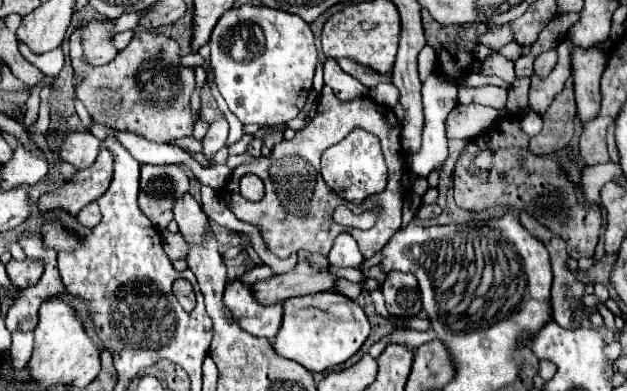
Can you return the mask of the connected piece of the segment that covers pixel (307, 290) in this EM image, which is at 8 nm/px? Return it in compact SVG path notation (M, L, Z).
M300 262L292 272L270 276L266 280L256 280L252 284L252 294L262 306L282 302L286 298L326 292L332 288L334 278L328 268L312 268L308 262Z

